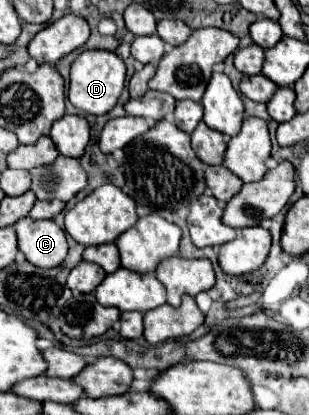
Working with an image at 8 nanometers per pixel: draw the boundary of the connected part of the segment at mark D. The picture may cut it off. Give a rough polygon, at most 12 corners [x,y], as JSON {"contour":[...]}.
{"contour":[[104,49],[70,67],[68,99],[84,113],[108,113],[126,67]]}

